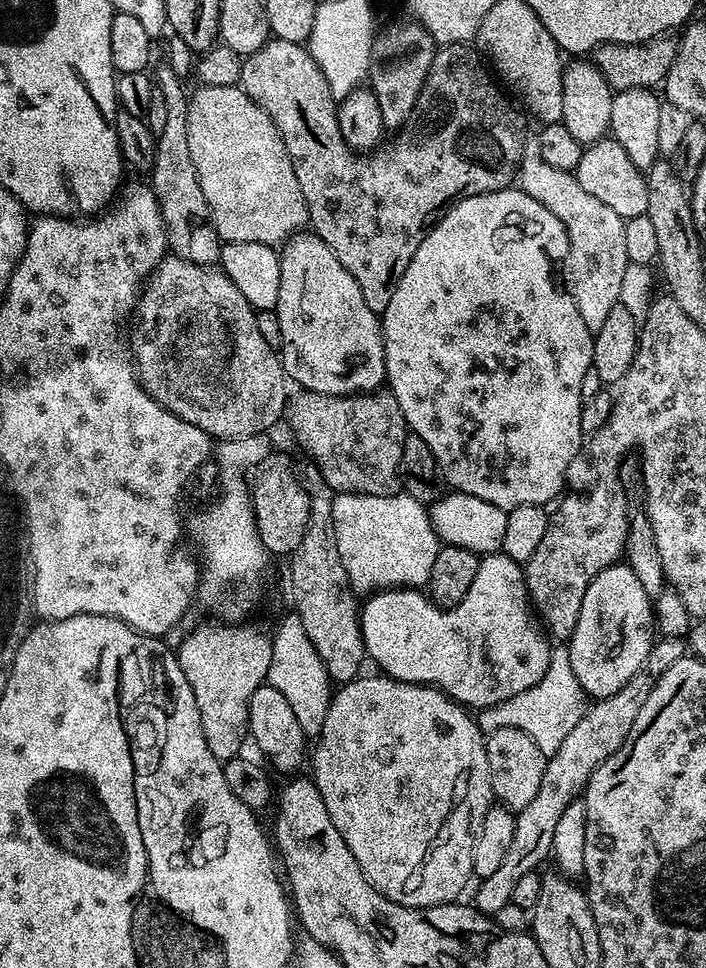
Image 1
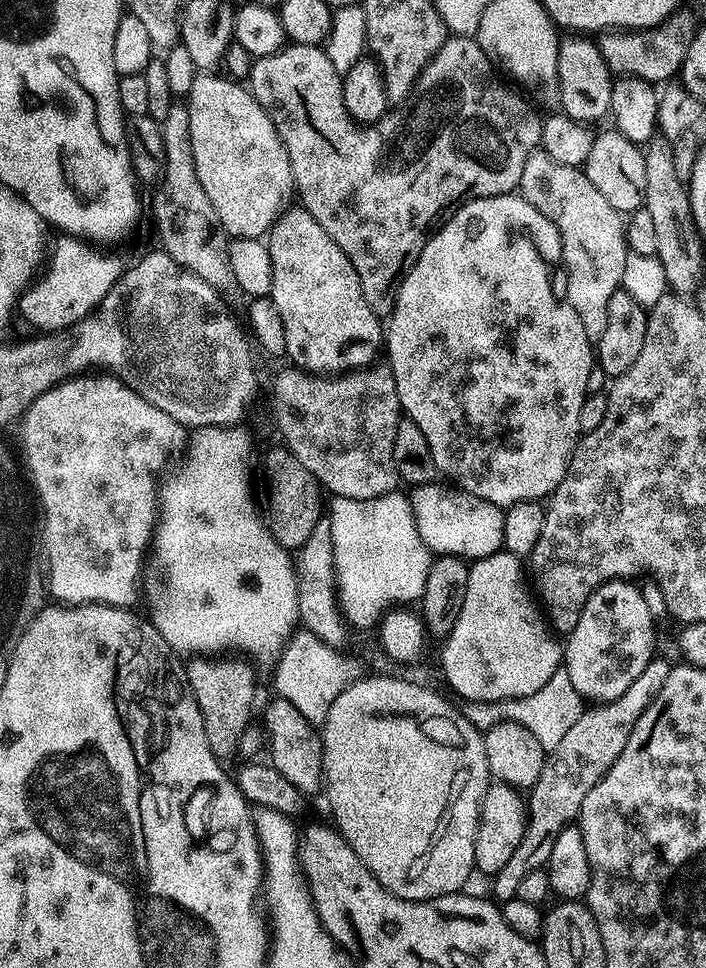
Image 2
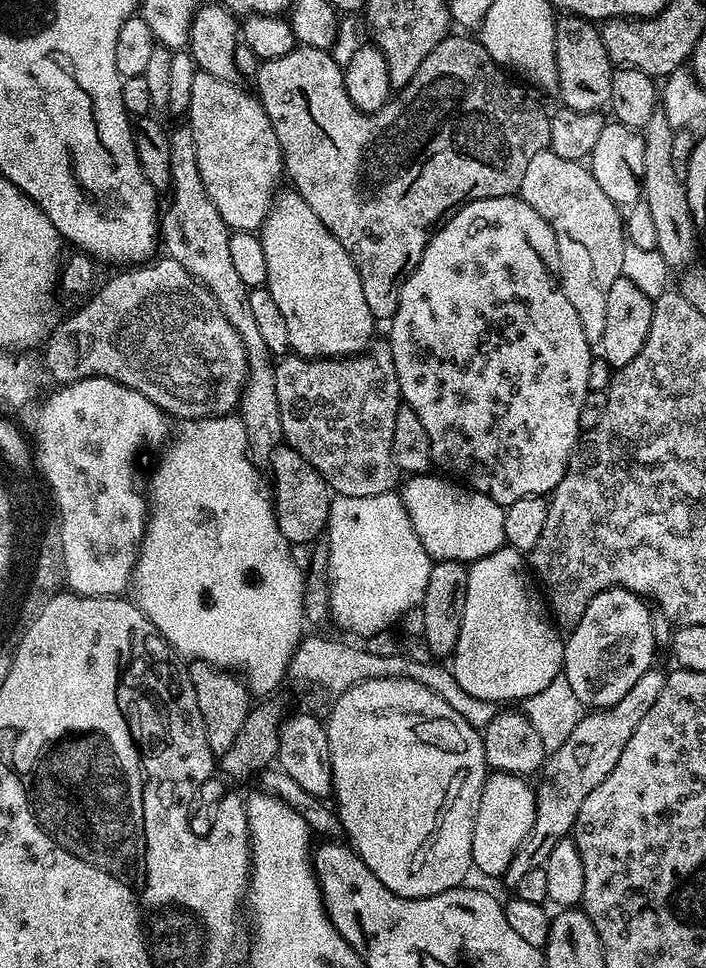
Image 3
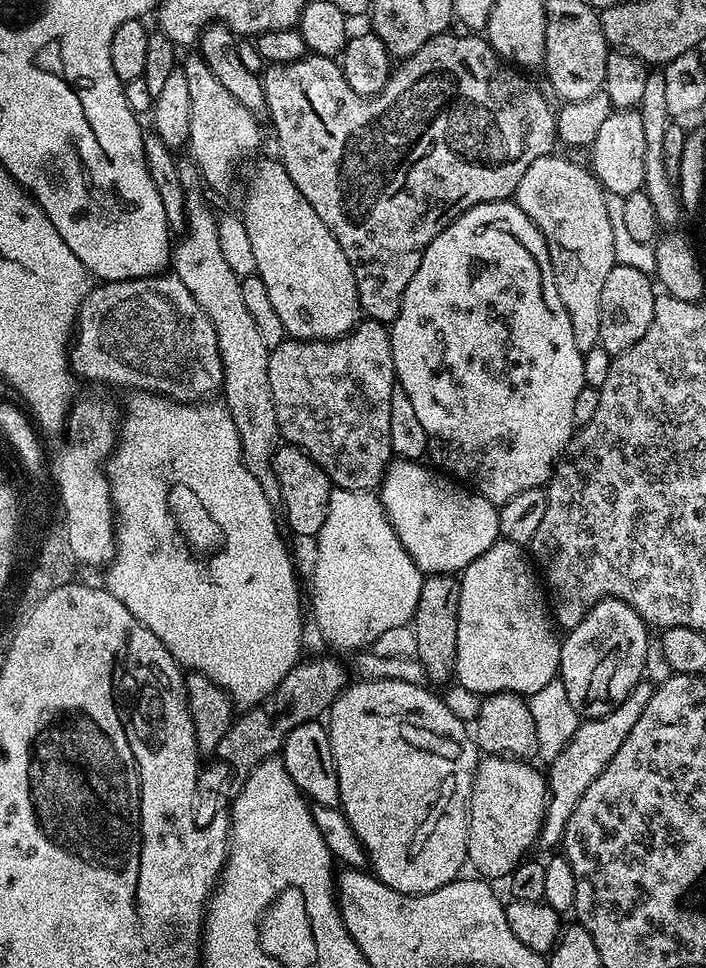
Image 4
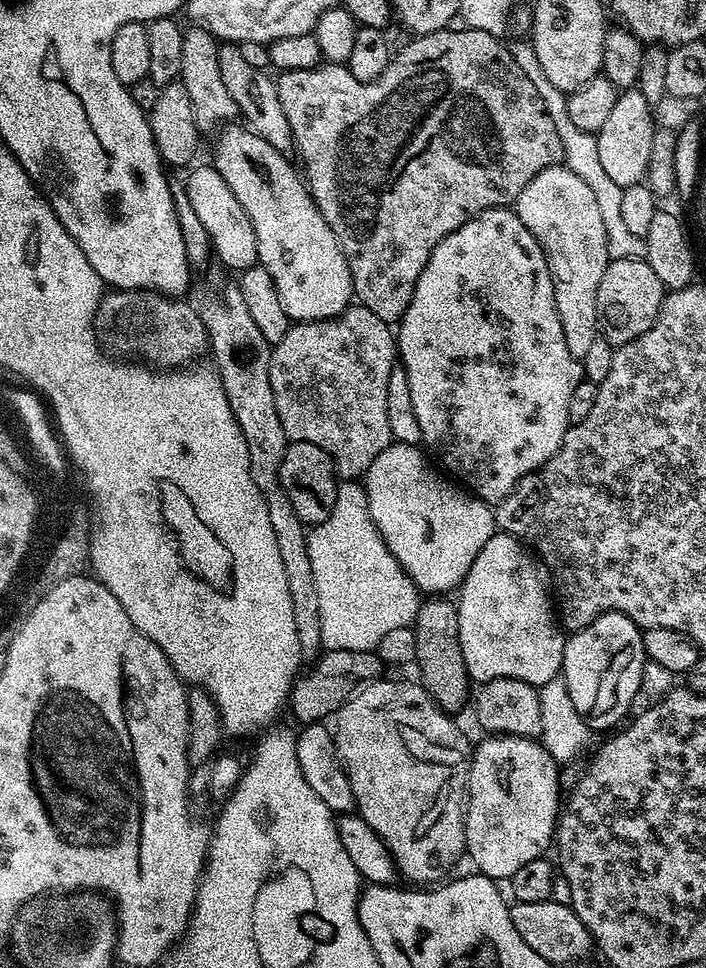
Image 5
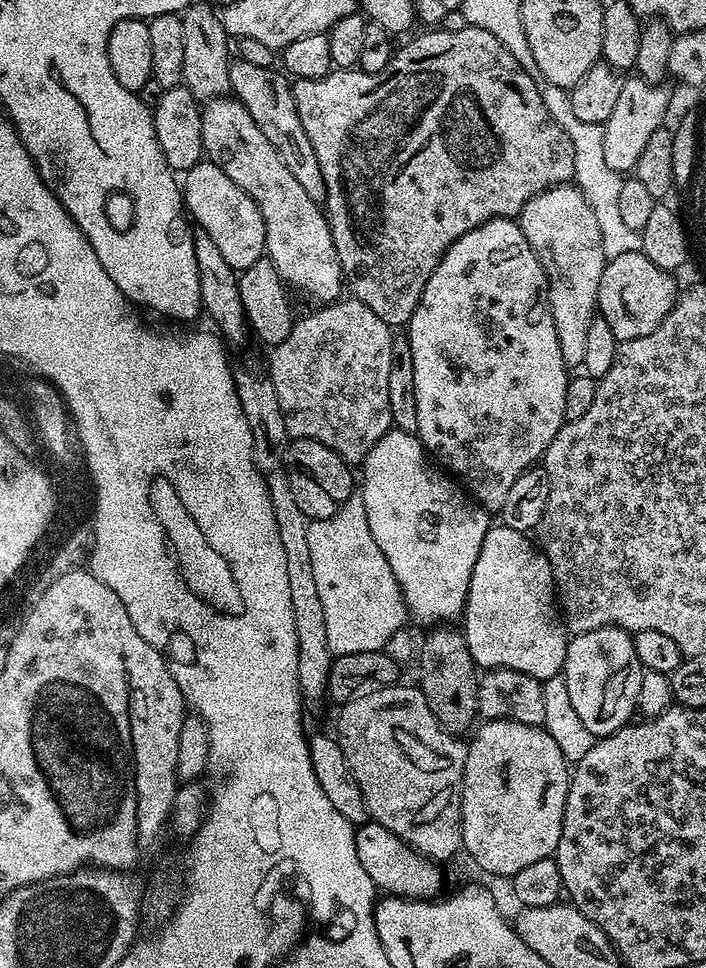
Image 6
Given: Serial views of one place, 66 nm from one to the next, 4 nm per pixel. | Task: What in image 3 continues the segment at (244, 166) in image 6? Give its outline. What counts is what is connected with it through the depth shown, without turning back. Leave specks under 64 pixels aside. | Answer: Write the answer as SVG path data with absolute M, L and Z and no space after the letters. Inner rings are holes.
M295 190L287 191L281 191L273 200L272 209L268 212L263 224L260 225L258 235L262 244L262 254L266 254L266 274L268 275L266 287L278 305L278 310L282 310L282 318L286 318L286 327L290 333L290 349L295 355L309 358L339 358L357 355L373 343L372 331L378 327L376 317L370 314L370 306L366 306L366 294L362 294L362 278L358 274L350 254L346 254L342 242L338 242L338 238L334 238L334 234L330 234L330 230L326 230L326 226L322 226L322 218L318 218L318 214L314 214L314 210L310 210L310 206L306 206L306 202Z

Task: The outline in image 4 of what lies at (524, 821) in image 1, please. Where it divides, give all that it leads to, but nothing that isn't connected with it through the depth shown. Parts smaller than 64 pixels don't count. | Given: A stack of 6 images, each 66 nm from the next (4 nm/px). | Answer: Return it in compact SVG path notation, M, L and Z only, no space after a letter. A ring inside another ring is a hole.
M641 682L617 708L610 710L610 714L593 720L585 719L578 726L574 738L570 738L570 742L562 750L562 754L558 754L547 765L546 779L549 797L544 821L540 827L539 847L552 848L555 844L557 847L563 841L566 822L570 822L570 814L574 814L578 802L582 802L582 794L586 794L590 782L594 782L594 778L598 778L598 774L606 770L610 758L618 754L622 742L626 742L626 734L630 734L638 718L642 718L642 710L646 710L653 691L651 683Z

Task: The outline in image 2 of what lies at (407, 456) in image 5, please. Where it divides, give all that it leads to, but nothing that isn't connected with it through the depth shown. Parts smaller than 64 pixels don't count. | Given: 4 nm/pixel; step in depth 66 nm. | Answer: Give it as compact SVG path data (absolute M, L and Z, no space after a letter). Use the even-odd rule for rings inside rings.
M443 483L422 484L410 492L412 513L426 546L441 556L463 556L472 562L501 551L504 546L504 509L494 502L486 502L486 498L478 498L462 488Z

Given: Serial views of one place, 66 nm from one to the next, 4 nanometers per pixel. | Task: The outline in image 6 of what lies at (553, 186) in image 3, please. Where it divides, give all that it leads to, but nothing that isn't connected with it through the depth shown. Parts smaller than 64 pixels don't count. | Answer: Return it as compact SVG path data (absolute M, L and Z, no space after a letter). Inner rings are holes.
M571 183L559 184L528 199L518 223L548 279L550 314L554 318L554 330L558 330L558 347L564 363L569 369L579 369L586 358L586 333L598 310L598 282L602 282L606 263L602 230L598 230L594 210L590 210L590 202L586 202L579 188Z

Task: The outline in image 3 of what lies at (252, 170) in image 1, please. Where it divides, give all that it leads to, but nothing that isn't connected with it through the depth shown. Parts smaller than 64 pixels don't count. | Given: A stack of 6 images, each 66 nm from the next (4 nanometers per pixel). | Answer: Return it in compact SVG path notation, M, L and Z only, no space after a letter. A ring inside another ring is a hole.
M197 70L194 86L190 90L186 119L189 120L187 123L194 134L194 146L198 150L198 174L202 174L202 186L206 186L206 194L210 194L214 206L218 206L222 222L226 222L230 230L256 232L272 209L272 202L281 187L280 176L282 180L285 175L284 155L264 107L255 95L244 96L240 86L227 84L224 80Z

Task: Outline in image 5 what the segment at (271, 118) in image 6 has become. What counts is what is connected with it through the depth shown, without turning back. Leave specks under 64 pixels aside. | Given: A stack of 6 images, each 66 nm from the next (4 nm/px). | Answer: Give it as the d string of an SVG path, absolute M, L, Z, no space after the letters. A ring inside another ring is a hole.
M220 44L218 50L218 70L222 73L222 86L230 90L230 98L234 98L236 111L242 117L243 123L257 132L274 150L288 154L293 151L292 131L290 122L286 122L286 110L282 110L282 102L278 102L278 90L275 79L262 68L255 68L246 63L242 58L239 44ZM244 116L244 117L243 117Z

